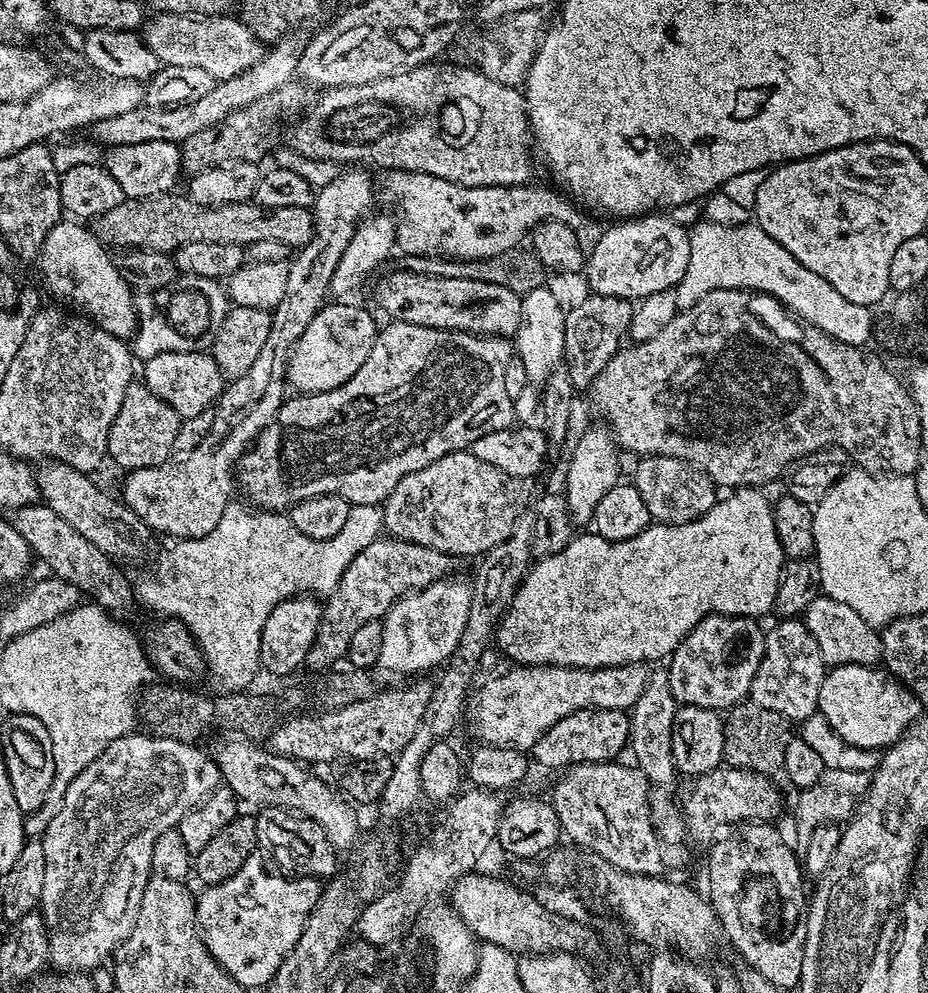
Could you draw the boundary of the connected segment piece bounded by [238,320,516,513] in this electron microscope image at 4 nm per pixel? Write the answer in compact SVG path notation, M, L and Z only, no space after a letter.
M401 320L388 322L385 325L385 328L383 325L377 331L374 346L370 350L370 354L366 354L366 362L362 362L362 366L358 366L358 374L354 374L346 382L342 382L342 386L338 386L334 390L296 394L293 395L293 400L292 397L285 399L276 418L257 434L255 440L251 441L250 450L240 457L238 465L239 475L240 472L244 475L244 492L248 495L247 503L249 505L266 512L283 513L285 510L291 510L298 502L309 500L315 496L340 496L347 500L349 505L374 504L380 506L394 490L394 486L398 486L398 482L402 482L402 478L406 478L406 474L414 474L418 470L430 466L430 462L438 462L438 458L451 452L471 449L472 444L478 442L478 438L482 438L482 434L490 434L494 430L513 427L516 420L512 409L514 398L510 394L506 394L506 362L510 362L510 358L514 354L514 344L511 339L499 336L472 336L468 332L414 326Z

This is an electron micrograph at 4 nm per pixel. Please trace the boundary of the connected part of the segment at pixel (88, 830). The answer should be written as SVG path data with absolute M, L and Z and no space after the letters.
M129 734L127 736L117 736L70 786L64 795L62 806L58 814L48 823L48 828L44 831L42 843L46 854L46 879L42 885L42 898L38 911L44 917L44 925L48 928L48 960L53 964L55 971L60 974L71 974L73 972L91 973L91 968L96 968L104 959L106 961L113 955L116 948L128 937L131 928L134 926L135 916L138 914L139 903L142 902L143 891L146 890L148 881L153 875L152 855L154 854L154 842L158 842L161 834L166 834L166 830L177 827L180 820L190 810L194 810L204 799L214 791L221 783L220 768L215 759L208 756L195 743L176 741L172 737L158 737L149 734Z

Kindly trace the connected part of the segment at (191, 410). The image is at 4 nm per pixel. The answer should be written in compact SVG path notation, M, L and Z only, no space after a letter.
M159 352L143 361L142 382L166 406L170 406L181 420L194 418L194 414L209 411L224 392L226 379L215 359L203 352Z

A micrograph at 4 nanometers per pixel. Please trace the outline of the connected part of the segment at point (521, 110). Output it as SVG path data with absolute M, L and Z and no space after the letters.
M440 63L419 64L417 68L395 72L366 85L323 89L312 109L295 121L291 149L308 159L332 160L337 166L355 162L397 172L421 172L456 183L458 187L527 185L533 179L534 145L532 133L528 131L528 108L524 105L523 91L486 78L479 67L451 68Z

